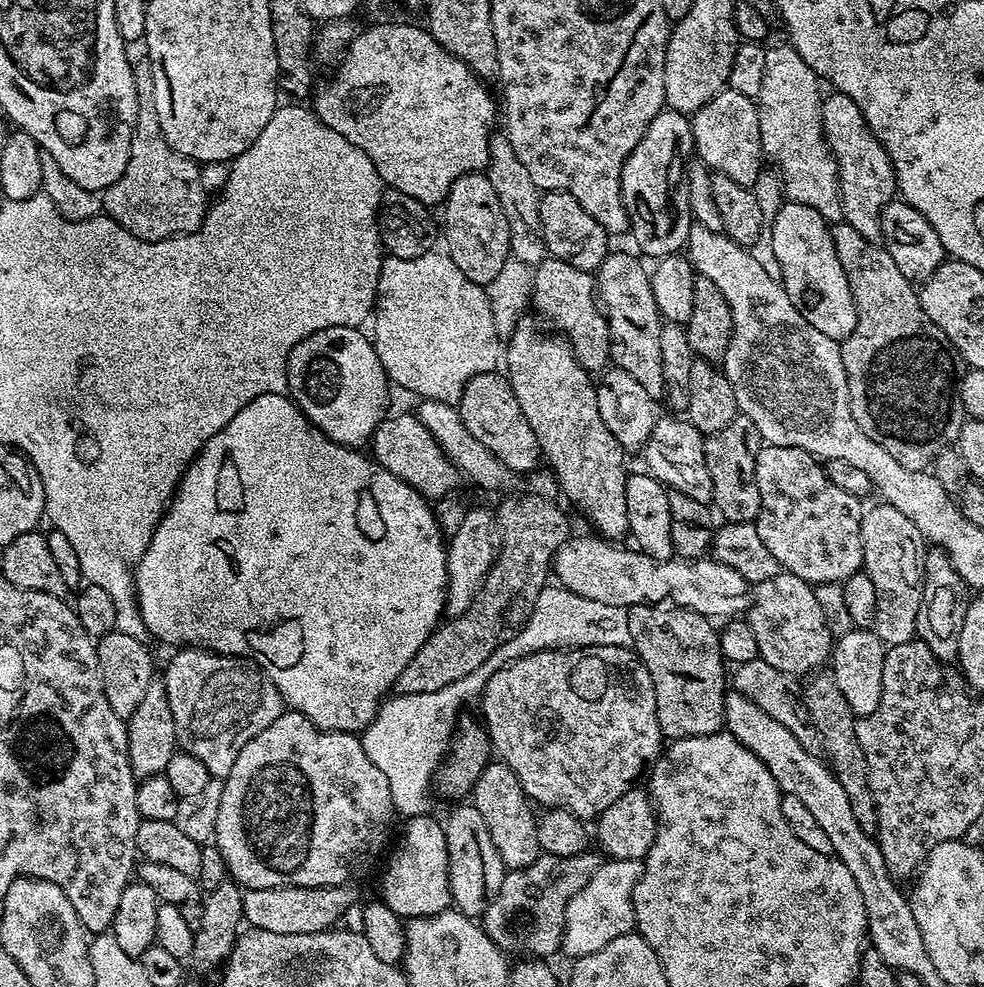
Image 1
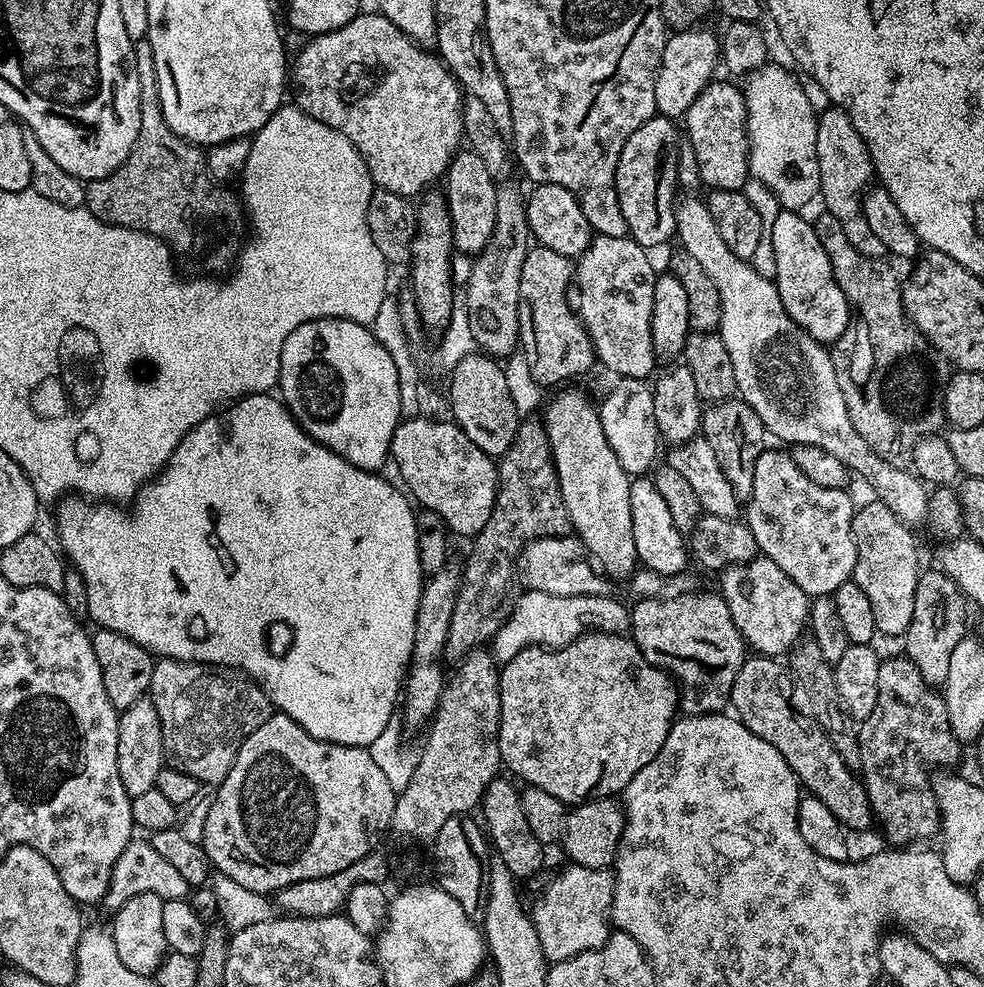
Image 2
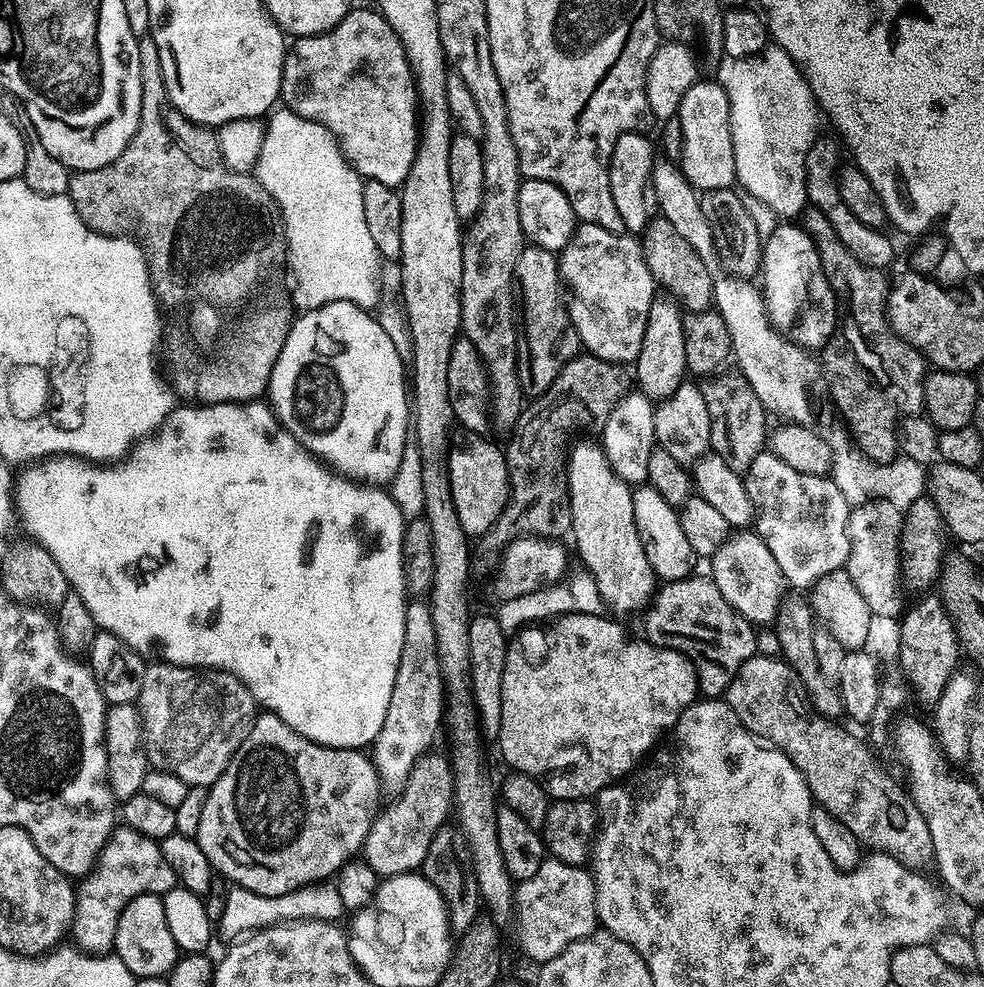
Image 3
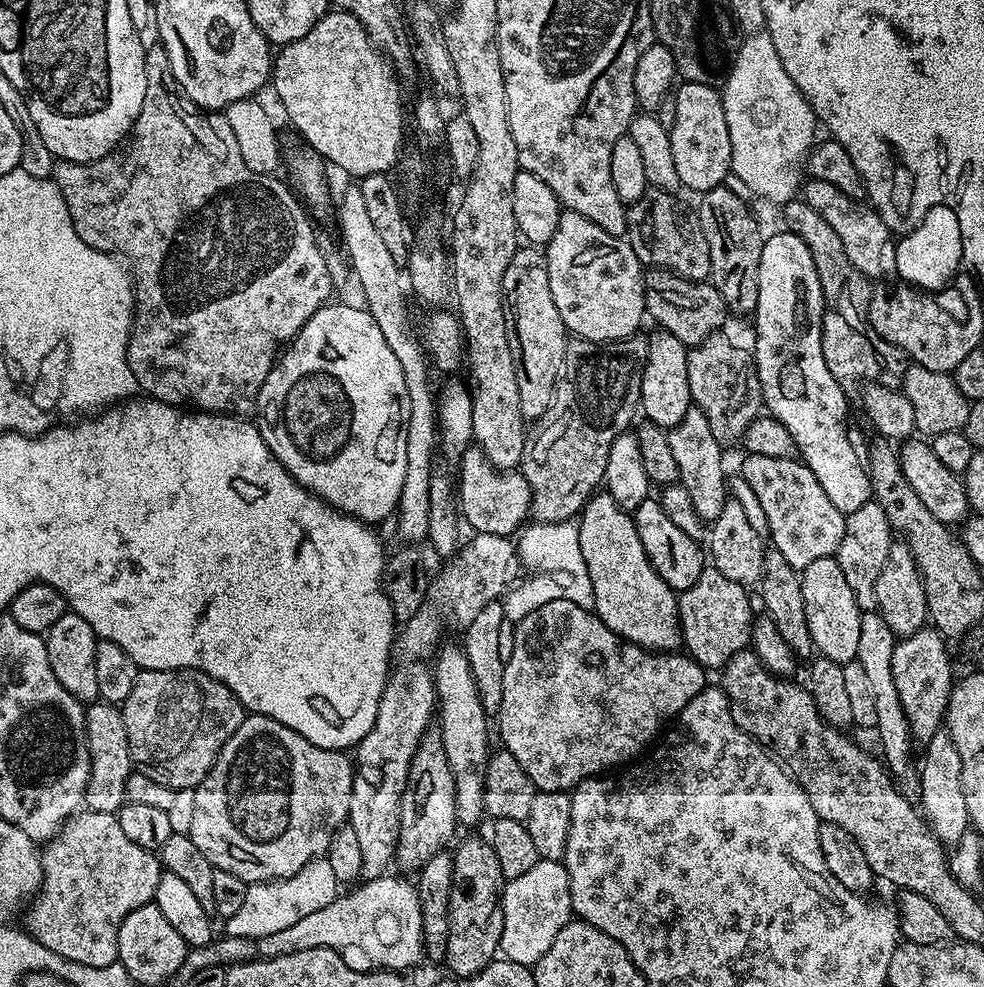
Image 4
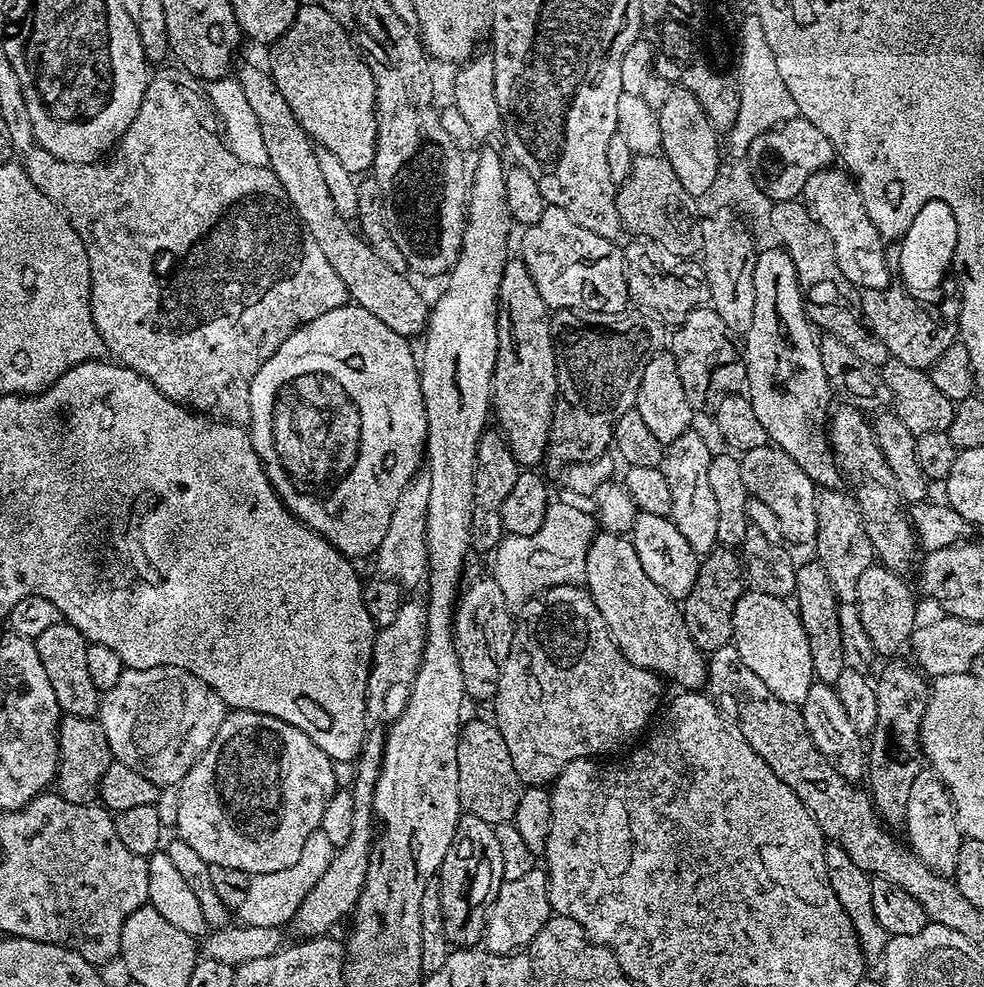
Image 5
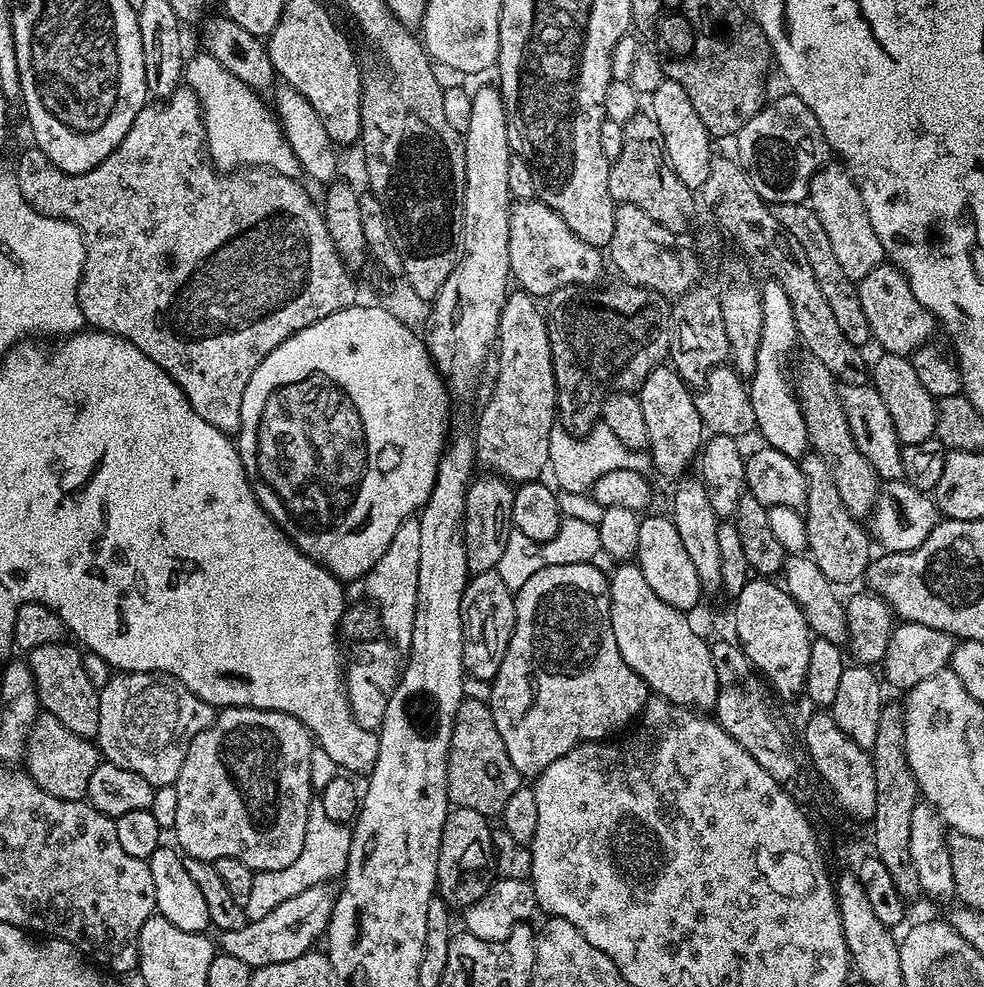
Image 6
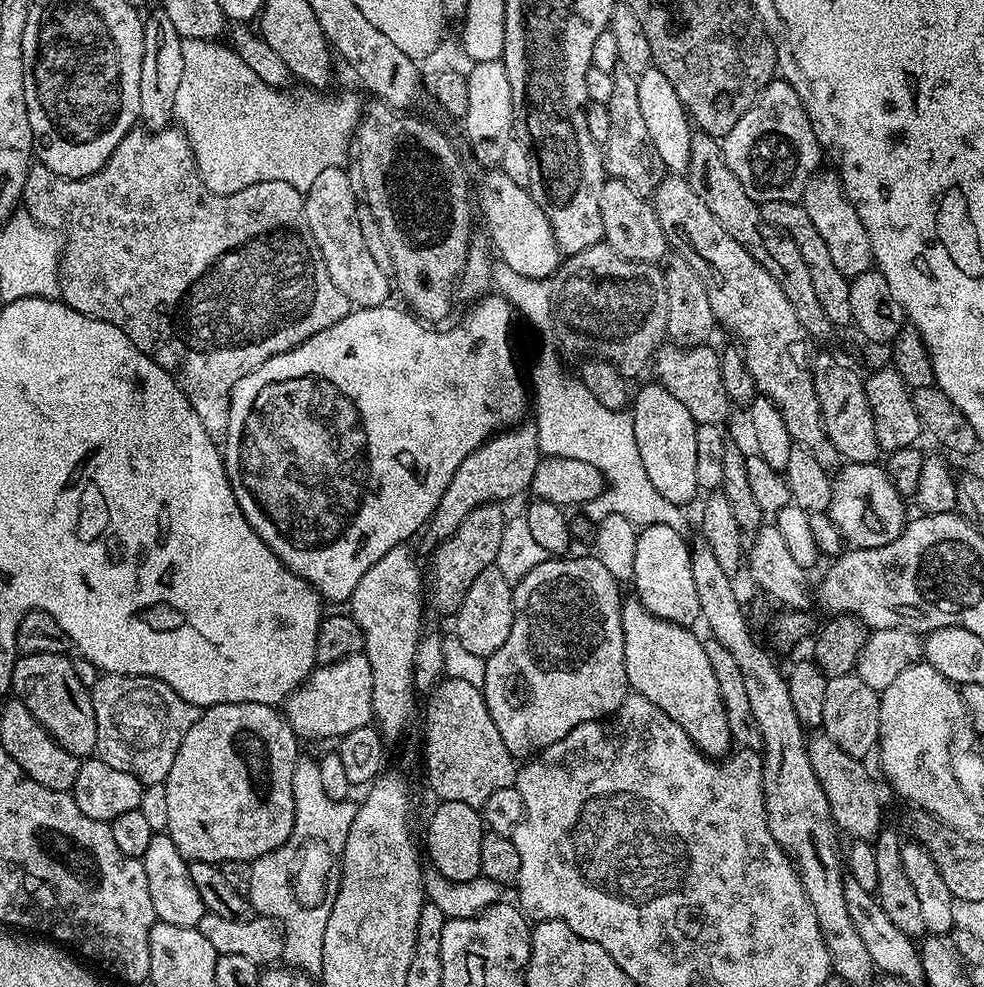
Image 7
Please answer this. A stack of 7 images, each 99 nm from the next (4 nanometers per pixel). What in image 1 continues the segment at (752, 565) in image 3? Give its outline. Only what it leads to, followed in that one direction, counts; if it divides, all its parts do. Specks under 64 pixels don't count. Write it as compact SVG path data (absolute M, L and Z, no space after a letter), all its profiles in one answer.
M782 570L774 578L755 585L750 592L746 621L754 632L759 659L770 662L774 670L782 670L793 678L804 678L829 663L834 638L822 618L822 606L818 606L818 601L814 599L813 585L807 584L802 578Z

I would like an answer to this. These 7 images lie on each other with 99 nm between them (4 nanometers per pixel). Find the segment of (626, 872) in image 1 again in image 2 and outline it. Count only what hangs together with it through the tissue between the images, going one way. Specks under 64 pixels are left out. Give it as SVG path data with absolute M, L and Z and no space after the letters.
M568 866L541 890L530 915L545 960L557 964L608 941L613 883L613 877L603 868Z

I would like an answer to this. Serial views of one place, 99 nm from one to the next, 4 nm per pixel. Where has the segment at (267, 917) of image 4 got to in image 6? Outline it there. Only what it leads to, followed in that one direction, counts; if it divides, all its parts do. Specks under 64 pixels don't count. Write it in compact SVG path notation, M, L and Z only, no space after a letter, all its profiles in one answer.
M313 806L308 811L306 842L302 846L302 854L298 854L298 858L294 858L294 862L290 862L290 866L286 866L284 870L255 873L250 899L244 907L244 913L248 915L249 920L266 918L266 914L270 914L270 910L274 910L282 902L286 902L286 898L294 898L294 894L302 894L302 890L310 886L335 881L335 876L337 879L343 873L348 861L351 841L349 825L326 818L326 810Z

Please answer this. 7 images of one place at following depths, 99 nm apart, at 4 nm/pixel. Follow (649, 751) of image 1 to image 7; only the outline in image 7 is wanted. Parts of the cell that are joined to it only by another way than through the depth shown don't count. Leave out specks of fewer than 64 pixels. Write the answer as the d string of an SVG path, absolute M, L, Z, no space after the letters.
M588 554L588 556L576 556L573 560L568 559L549 558L543 560L538 566L534 566L534 570L530 570L530 574L526 574L526 578L522 578L520 583L515 585L516 609L514 610L510 638L506 638L506 642L502 642L502 646L498 646L498 650L494 650L494 654L485 659L485 684L482 689L484 701L490 710L490 718L494 718L494 726L498 726L498 734L502 734L502 742L506 742L506 746L516 758L521 758L520 756L528 758L554 746L554 742L566 738L566 734L570 734L570 730L574 730L586 722L611 717L620 709L622 702L630 694L626 666L624 665L624 627L622 626L622 610L620 609L622 603L621 581L616 580L614 574L610 574L610 570L606 570L606 566L602 566L602 562L596 560L595 555Z

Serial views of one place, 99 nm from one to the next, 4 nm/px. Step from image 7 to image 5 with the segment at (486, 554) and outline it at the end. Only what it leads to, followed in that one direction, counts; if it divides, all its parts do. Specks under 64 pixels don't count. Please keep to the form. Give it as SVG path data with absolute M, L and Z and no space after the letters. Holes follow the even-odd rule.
M485 430L478 442L478 458L474 470L474 514L472 515L472 548L475 551L491 553L504 539L504 519L502 506L514 490L522 468L517 464L516 456L505 442L503 435L496 430ZM493 431L493 432L492 432Z

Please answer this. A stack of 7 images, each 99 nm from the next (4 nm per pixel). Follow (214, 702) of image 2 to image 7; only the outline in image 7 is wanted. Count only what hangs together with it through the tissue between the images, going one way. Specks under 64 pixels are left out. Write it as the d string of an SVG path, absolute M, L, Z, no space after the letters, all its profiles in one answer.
M104 674L90 691L98 722L98 759L114 766L114 770L134 774L145 786L163 784L170 766L174 766L174 754L178 754L178 746L186 738L186 730L196 721L197 709L153 676Z

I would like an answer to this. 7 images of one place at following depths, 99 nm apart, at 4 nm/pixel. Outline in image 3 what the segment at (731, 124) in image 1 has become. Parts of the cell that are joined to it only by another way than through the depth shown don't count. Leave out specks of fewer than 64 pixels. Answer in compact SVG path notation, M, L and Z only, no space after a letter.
M712 78L697 79L686 90L678 115L682 122L682 158L678 163L684 177L701 193L732 188L737 183L734 143L731 142L730 102L722 84Z

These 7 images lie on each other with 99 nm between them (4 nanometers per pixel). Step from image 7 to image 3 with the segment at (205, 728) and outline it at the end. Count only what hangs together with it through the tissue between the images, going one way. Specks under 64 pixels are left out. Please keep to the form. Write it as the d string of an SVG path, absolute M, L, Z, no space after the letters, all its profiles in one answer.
M264 712L257 715L256 721L252 723L252 729L246 734L246 738L238 746L238 750L230 758L226 770L208 788L206 806L202 806L202 822L198 822L198 830L195 840L198 846L202 846L202 854L212 863L213 869L220 872L226 879L232 880L233 885L248 888L254 894L263 896L281 896L290 894L294 890L304 888L307 884L327 881L335 877L336 873L344 863L347 863L356 853L364 847L364 840L374 819L372 812L372 799L378 793L378 781L376 779L376 768L371 759L358 748L328 748L325 744L315 744L305 736L298 735L293 728L286 726L282 718L278 718L272 712Z

